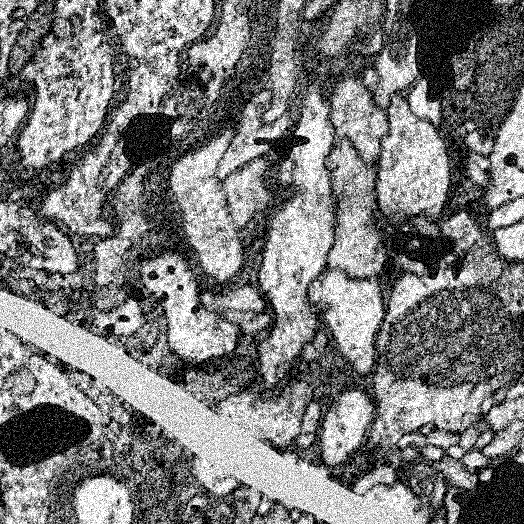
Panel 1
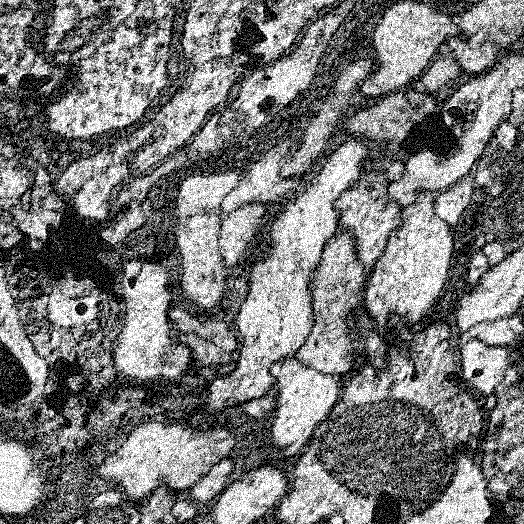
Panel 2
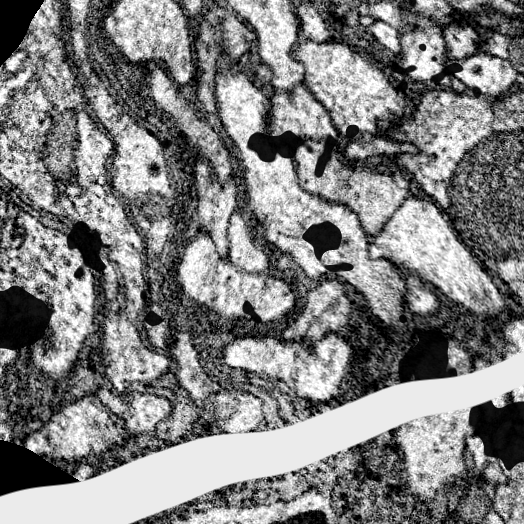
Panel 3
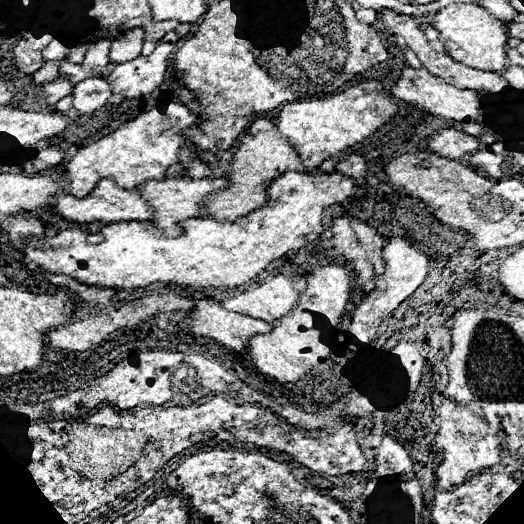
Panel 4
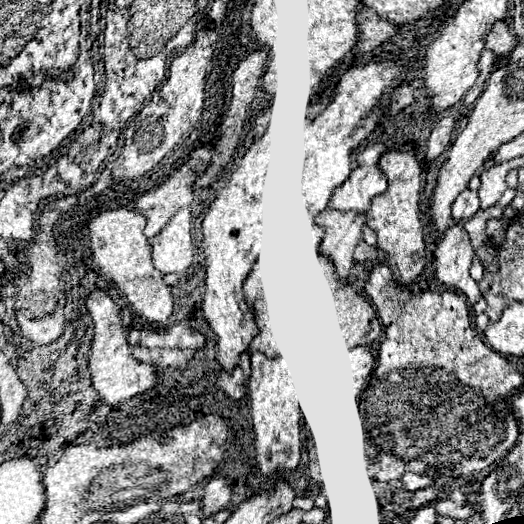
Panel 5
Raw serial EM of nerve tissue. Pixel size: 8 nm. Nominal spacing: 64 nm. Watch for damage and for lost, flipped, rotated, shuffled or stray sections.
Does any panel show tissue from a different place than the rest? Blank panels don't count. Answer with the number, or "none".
none

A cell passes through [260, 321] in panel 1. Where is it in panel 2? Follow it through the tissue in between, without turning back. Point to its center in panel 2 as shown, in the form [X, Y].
[205, 352]

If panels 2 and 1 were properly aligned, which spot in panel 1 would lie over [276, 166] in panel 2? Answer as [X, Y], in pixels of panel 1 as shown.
[249, 124]

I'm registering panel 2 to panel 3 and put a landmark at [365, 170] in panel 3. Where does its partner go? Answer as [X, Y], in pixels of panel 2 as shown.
[341, 332]

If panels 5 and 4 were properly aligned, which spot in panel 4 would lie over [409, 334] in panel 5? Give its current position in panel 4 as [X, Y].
[246, 91]

